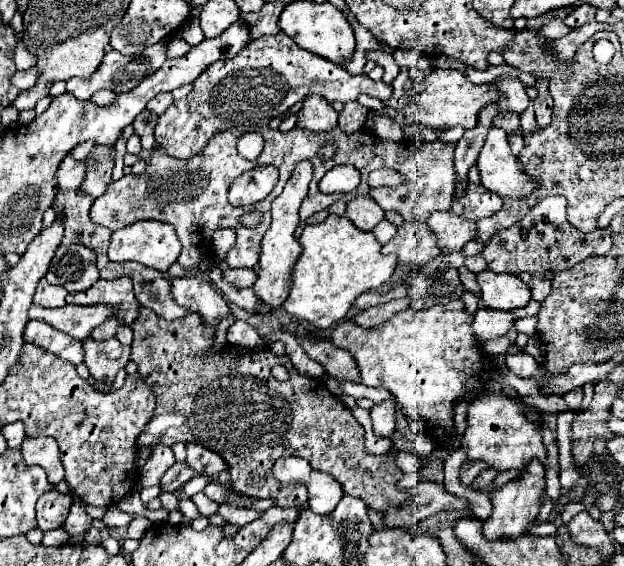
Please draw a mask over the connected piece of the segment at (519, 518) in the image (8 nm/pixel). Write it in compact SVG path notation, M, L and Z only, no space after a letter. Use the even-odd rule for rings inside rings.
M533 459L525 471L523 477L519 481L511 481L499 489L491 489L489 491L489 499L491 499L491 513L489 517L483 521L483 535L489 541L497 541L497 539L517 539L527 531L527 525L537 517L539 513L539 497L543 493L545 487L545 469L543 463L539 463L537 459Z

